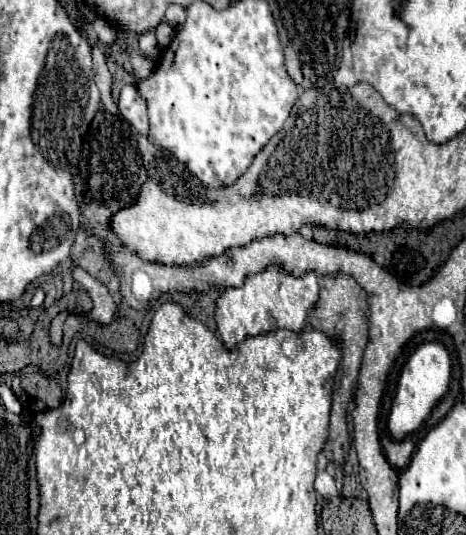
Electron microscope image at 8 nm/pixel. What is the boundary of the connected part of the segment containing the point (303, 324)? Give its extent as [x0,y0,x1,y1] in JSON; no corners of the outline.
[217,267,319,351]

